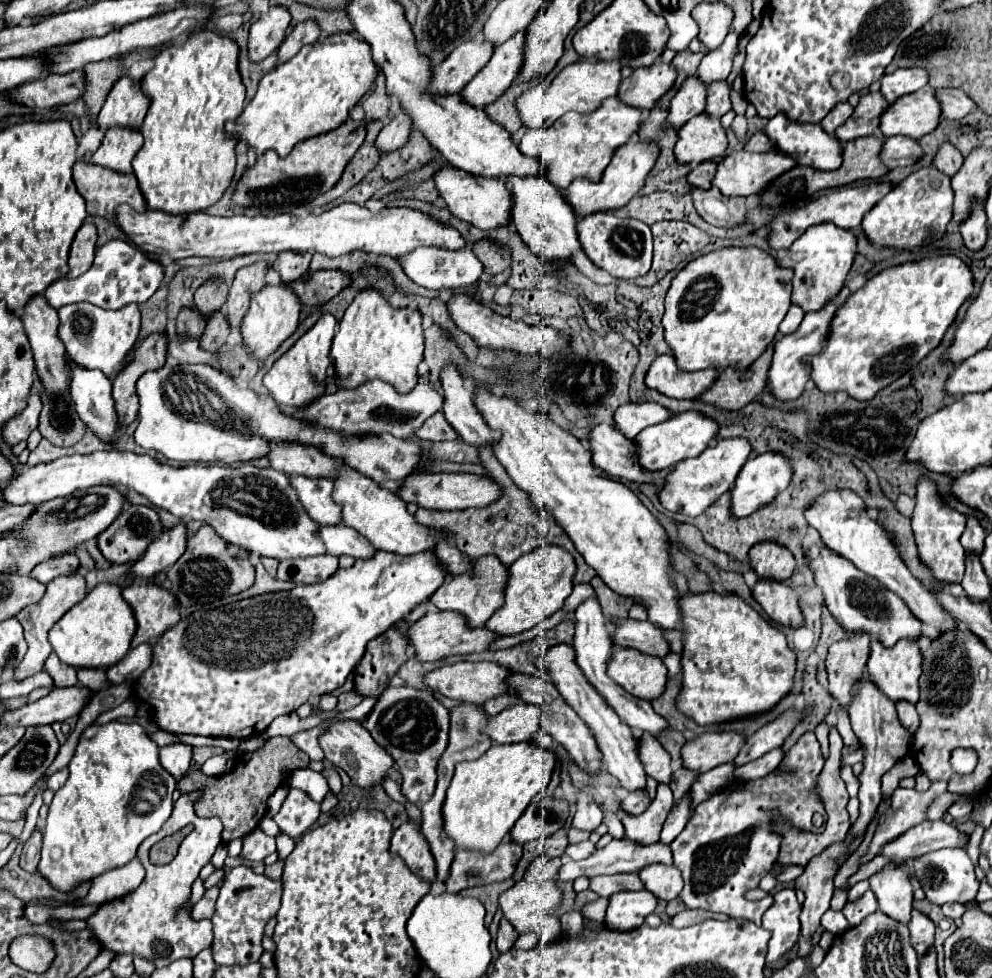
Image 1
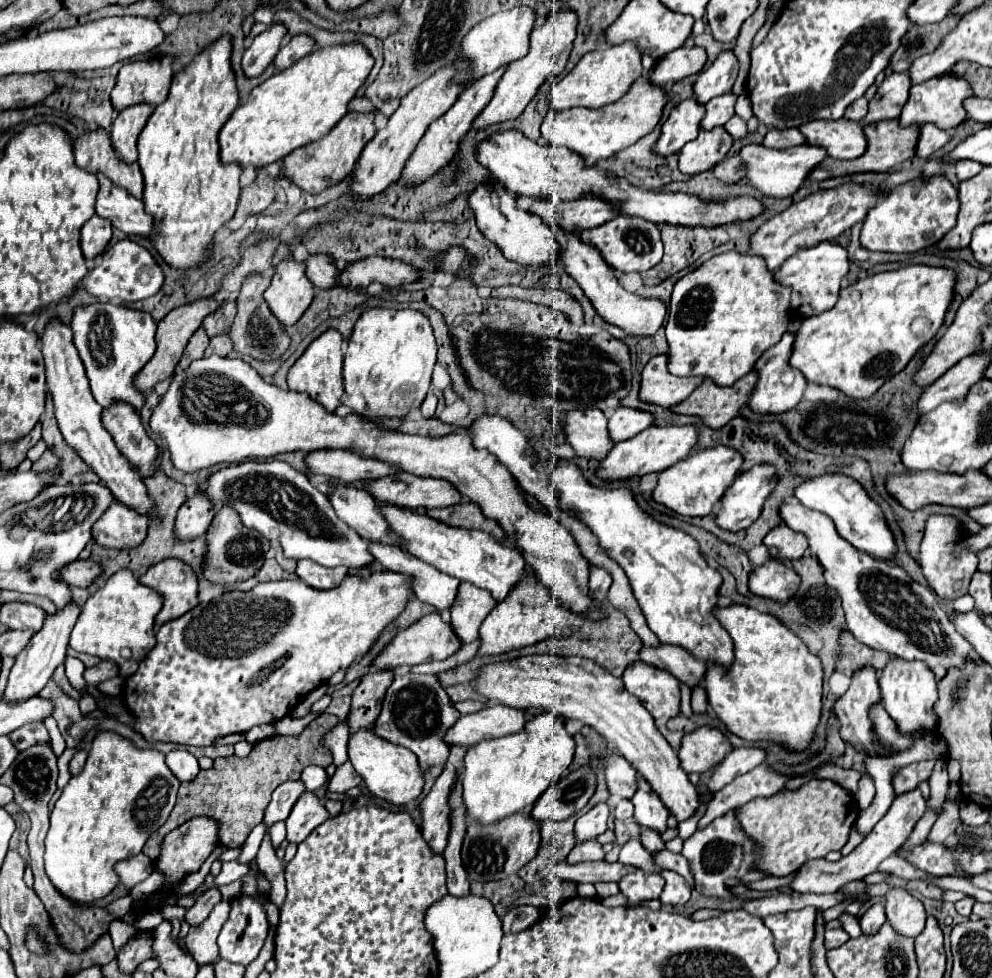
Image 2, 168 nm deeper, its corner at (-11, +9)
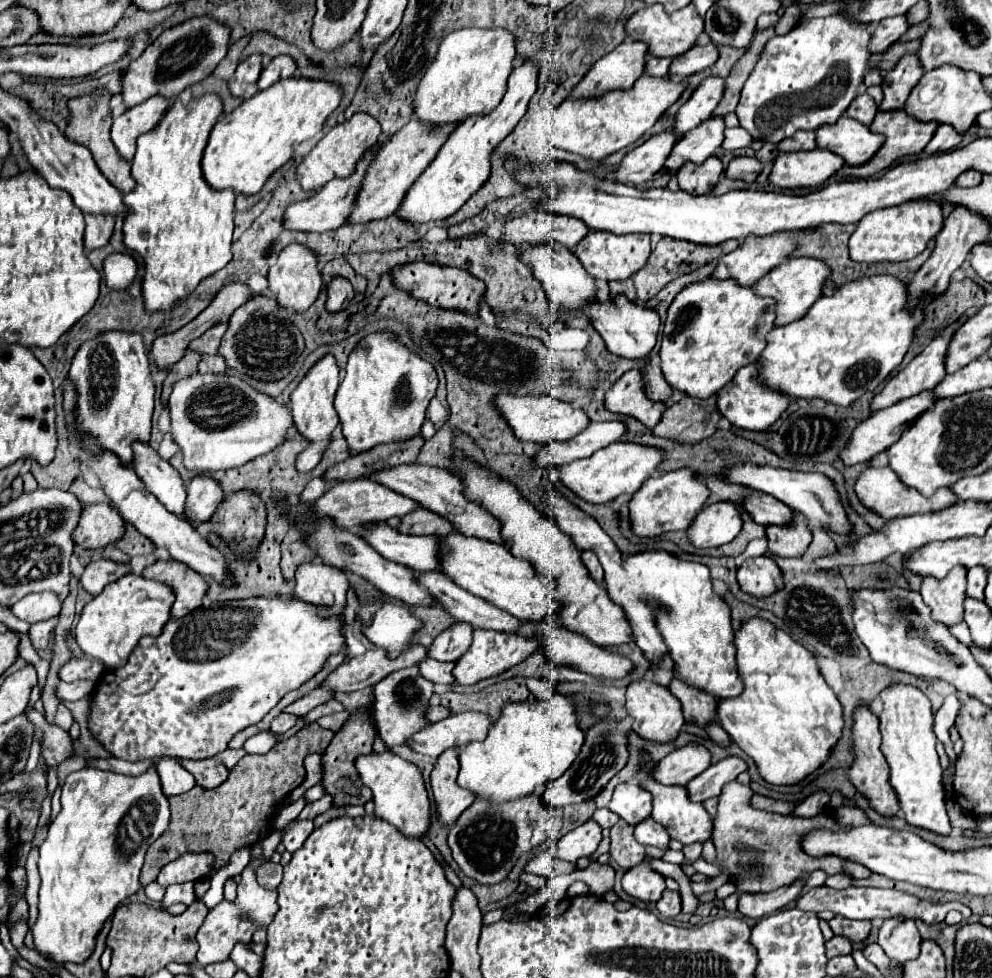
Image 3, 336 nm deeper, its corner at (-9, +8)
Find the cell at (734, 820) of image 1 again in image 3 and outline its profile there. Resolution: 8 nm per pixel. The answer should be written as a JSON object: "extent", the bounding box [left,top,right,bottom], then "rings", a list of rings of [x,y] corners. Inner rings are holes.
{"extent":[797,886,973,924],"rings":[[[817,886],[811,888],[805,896],[797,898],[797,908],[801,910],[811,910],[811,912],[825,912],[831,910],[835,914],[841,914],[845,918],[853,918],[853,920],[869,920],[869,918],[889,918],[889,916],[905,916],[905,918],[921,918],[923,922],[931,924],[939,924],[945,920],[945,914],[949,910],[959,910],[963,914],[963,918],[967,920],[973,912],[969,906],[961,904],[961,902],[945,902],[945,904],[931,904],[925,900],[919,900],[907,892],[899,892],[899,890],[887,890],[887,888],[859,888],[859,886],[849,886],[845,890],[835,890],[829,886]]]}

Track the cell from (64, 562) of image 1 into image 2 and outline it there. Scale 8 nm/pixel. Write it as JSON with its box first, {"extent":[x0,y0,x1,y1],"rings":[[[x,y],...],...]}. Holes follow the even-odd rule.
{"extent":[59,559,103,587],"rings":[[[77,559],[67,569],[63,569],[63,573],[59,577],[63,577],[63,581],[67,581],[69,585],[89,587],[101,573],[103,573],[103,567],[97,561],[93,561],[93,559],[79,561]]]}

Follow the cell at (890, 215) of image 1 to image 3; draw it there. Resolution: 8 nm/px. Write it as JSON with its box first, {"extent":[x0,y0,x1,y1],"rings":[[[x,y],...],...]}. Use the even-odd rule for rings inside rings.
{"extent":[849,200,943,264],"rings":[[[933,200],[905,202],[905,206],[895,206],[893,210],[875,210],[873,214],[861,218],[857,230],[849,240],[851,260],[867,264],[911,260],[927,248],[929,240],[933,240],[941,232],[941,226],[943,226],[943,206]]]}

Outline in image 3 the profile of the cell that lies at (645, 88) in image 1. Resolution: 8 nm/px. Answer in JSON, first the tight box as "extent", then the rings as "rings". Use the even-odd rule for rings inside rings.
{"extent":[669,44,719,78],"rings":[[[705,44],[705,46],[693,46],[685,54],[673,58],[669,66],[669,76],[671,78],[687,78],[695,72],[701,72],[715,64],[719,58],[719,50],[715,44]]]}

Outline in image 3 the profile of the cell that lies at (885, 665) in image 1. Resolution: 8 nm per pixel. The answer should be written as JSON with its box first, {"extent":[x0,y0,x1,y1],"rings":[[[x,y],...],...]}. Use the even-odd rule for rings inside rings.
{"extent":[881,684,951,834],"rings":[[[891,684],[881,692],[883,712],[881,734],[883,734],[883,754],[891,766],[891,786],[895,788],[901,804],[903,818],[913,824],[927,828],[937,834],[951,834],[951,824],[945,810],[945,794],[941,786],[941,766],[935,752],[935,732],[933,732],[933,706],[931,700],[917,688],[909,684]]]}

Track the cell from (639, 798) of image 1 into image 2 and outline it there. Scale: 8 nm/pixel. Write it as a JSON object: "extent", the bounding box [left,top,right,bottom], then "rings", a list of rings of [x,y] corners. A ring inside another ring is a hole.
{"extent":[611,801,633,819],"rings":[[[619,801],[613,811],[611,811],[613,819],[629,819],[633,817],[633,809],[631,809],[631,801]]]}

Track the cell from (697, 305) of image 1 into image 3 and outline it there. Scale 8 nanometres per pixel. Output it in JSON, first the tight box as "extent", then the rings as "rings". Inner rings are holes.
{"extent":[659,276,777,398],"rings":[[[707,276],[705,280],[687,284],[671,302],[663,328],[663,344],[659,356],[661,372],[669,386],[695,398],[709,398],[717,394],[721,386],[733,380],[735,372],[741,366],[757,362],[761,350],[765,350],[769,330],[775,328],[775,308],[777,302],[773,298],[761,298],[753,288],[737,286],[737,282],[733,282],[731,278],[725,282],[717,282],[717,278]]]}

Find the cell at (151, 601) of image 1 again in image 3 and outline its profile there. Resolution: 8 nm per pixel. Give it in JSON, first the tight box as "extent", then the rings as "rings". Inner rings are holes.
{"extent":[143,560,207,618],"rings":[[[177,560],[153,562],[143,570],[143,578],[157,580],[173,588],[175,602],[171,606],[171,618],[183,618],[191,610],[199,608],[207,592],[207,582],[201,578],[201,574]]]}

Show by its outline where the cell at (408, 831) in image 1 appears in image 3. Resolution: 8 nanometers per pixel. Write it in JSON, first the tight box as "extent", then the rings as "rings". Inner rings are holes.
{"extent":[431,748,475,826],"rings":[[[455,748],[447,750],[445,754],[441,754],[431,772],[431,790],[437,804],[437,816],[443,826],[453,826],[453,822],[457,822],[463,810],[467,810],[475,800],[475,796],[469,794],[469,790],[457,784],[459,774],[457,758],[459,752]]]}

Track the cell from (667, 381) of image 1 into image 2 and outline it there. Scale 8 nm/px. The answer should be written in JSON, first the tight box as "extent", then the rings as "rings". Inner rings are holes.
{"extent":[639,355,701,407],"rings":[[[657,355],[649,359],[649,363],[641,371],[641,387],[639,399],[659,407],[673,407],[681,403],[695,385],[701,383],[701,377],[675,377],[667,373],[667,359],[665,355]]]}

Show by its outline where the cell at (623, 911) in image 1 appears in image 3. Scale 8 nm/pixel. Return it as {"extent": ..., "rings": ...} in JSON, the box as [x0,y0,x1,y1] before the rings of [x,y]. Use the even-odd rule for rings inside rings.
{"extent":[621,862,665,902],"rings":[[[645,862],[629,868],[623,874],[621,884],[631,898],[643,902],[657,902],[665,890],[665,878],[657,874],[651,866],[645,866]]]}

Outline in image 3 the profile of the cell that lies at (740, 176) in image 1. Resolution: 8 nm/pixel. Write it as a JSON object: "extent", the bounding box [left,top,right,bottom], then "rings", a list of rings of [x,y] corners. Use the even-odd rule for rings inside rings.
{"extent":[769,148,845,190],"rings":[[[825,148],[799,150],[799,152],[779,152],[773,160],[769,174],[769,184],[793,190],[793,188],[817,188],[827,178],[831,178],[845,160]]]}

